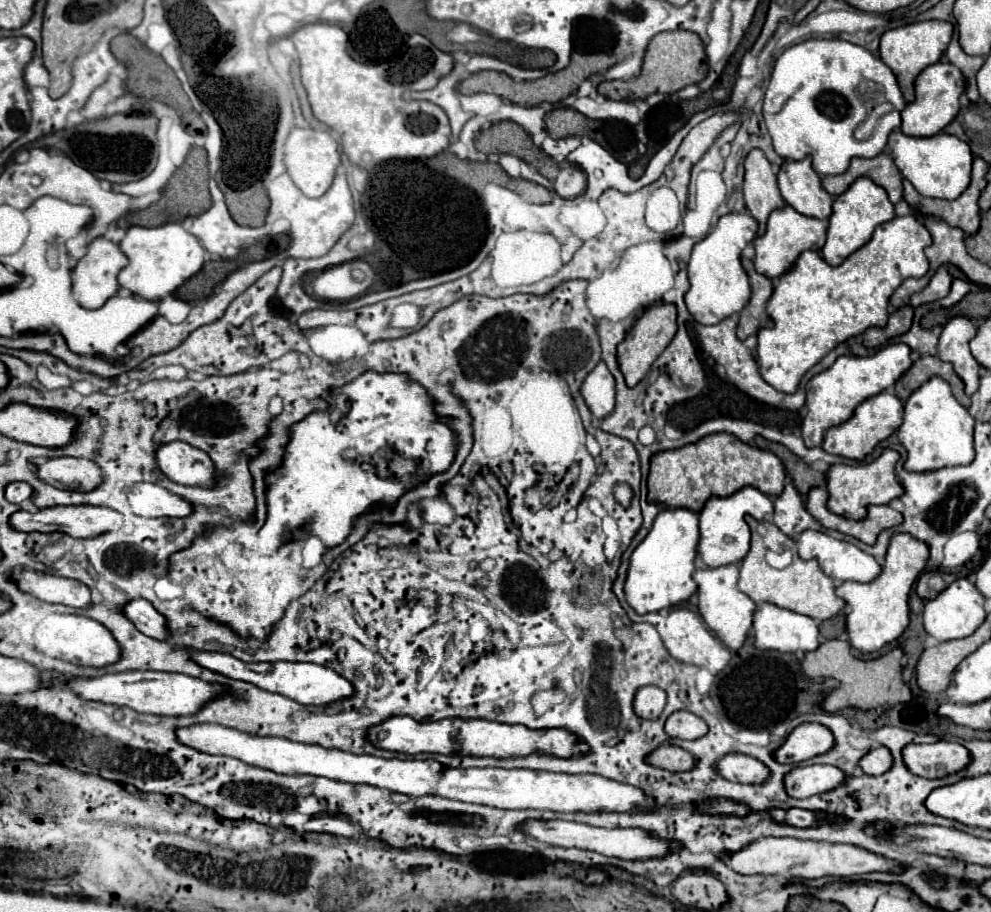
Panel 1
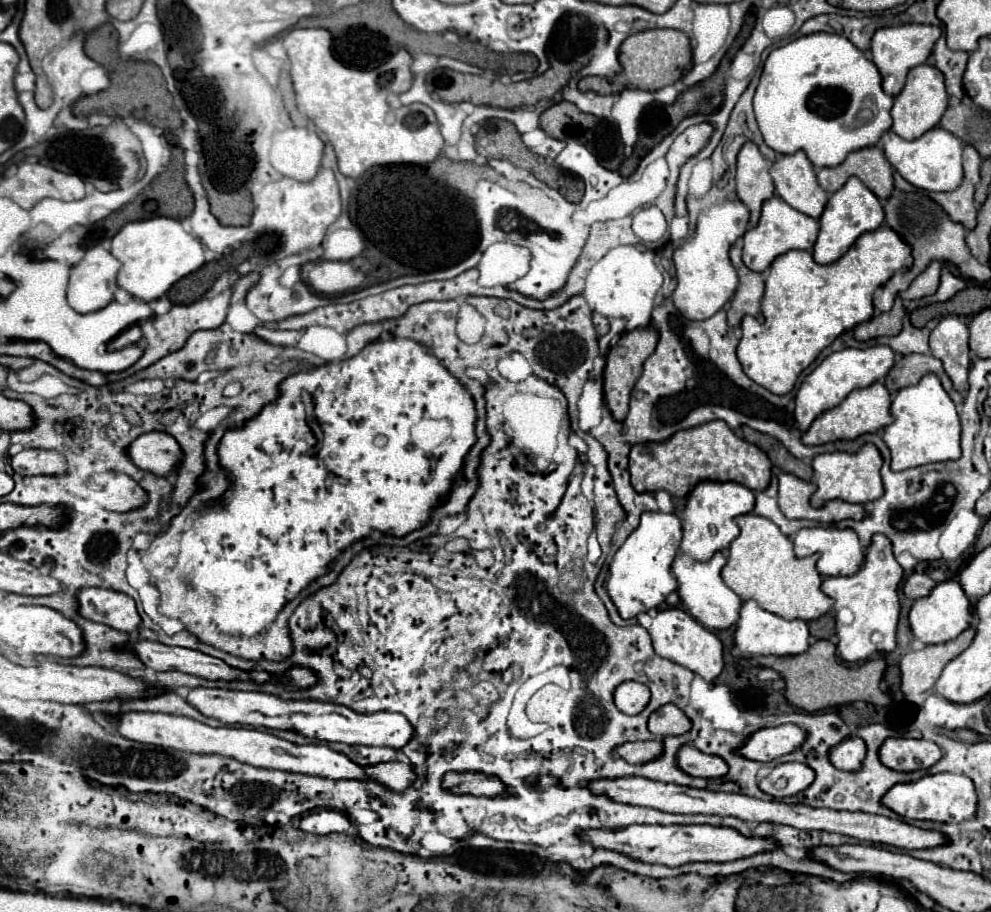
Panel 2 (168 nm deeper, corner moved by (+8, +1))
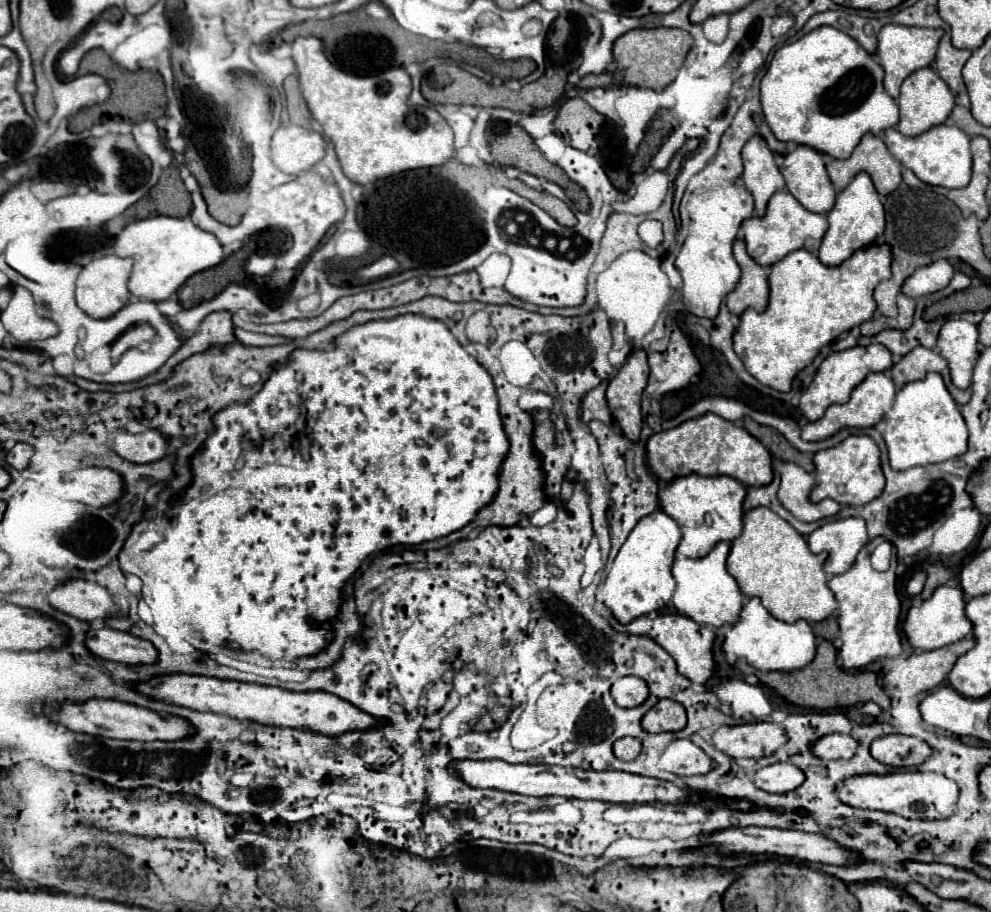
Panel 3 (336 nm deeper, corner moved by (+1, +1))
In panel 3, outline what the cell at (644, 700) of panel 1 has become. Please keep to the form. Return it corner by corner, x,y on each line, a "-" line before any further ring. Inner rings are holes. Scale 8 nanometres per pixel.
625,676
625,678
619,678
613,682
611,696
617,702
617,706
633,708
633,706
639,706
641,702
645,702
645,698
649,696
649,688
645,686
645,682
641,682
641,678

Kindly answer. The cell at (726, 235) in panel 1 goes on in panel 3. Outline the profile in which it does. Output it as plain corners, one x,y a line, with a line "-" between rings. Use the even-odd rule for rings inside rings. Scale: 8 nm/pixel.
725,184
709,192
689,198
689,236
675,260
675,268
683,278
683,304
685,308
703,318
715,318
723,298
733,290
741,270
733,258
733,240
745,218
753,216
753,196
741,184

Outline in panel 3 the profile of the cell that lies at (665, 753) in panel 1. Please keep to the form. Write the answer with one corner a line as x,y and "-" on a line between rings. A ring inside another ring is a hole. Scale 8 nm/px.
631,736
619,738
613,744
613,754
621,760
633,760
639,756
639,752
641,752
641,742
637,738
631,738

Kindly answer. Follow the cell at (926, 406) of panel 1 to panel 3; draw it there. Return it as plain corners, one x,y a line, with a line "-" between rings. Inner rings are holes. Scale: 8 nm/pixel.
929,372
923,380
907,382
895,396
891,412
877,424
889,450
889,464
893,470
907,470
913,466
927,466
945,462
965,454
967,426
957,408
957,402
947,392
941,374

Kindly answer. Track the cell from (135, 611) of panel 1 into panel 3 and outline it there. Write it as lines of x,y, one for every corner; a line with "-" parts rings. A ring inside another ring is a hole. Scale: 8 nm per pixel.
69,578
57,584
47,594
47,602
59,612
85,622
93,622
95,618
107,618
109,614
113,616
119,612
117,602
103,586
81,578

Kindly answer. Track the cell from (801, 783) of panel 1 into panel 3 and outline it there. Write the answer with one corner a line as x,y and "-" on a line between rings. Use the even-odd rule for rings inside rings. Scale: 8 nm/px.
777,762
777,764
765,766
765,768
757,768
751,774
751,780
755,782
757,788
761,788
765,792
783,794
783,792
795,790
797,786
801,786
801,782
805,780
805,776
793,764

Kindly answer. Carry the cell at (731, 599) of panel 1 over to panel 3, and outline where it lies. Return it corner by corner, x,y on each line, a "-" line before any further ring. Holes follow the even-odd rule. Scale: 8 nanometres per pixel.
717,542
713,550
703,558
687,558
687,556
675,558
673,578
677,582
677,588
673,594
673,606
679,614
691,618
697,624
713,628
733,624
737,620
737,614
741,612
743,604
743,594
735,578
725,568
727,556
729,556
729,542

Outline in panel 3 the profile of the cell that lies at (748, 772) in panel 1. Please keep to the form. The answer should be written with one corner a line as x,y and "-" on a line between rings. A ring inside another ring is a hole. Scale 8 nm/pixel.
673,740
659,756
659,768
677,776
707,774
711,770
709,756
689,740

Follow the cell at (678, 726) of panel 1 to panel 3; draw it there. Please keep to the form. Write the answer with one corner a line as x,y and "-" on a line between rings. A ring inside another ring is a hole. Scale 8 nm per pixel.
659,700
643,718
641,726
645,732
677,732
685,728
685,710
679,702
673,700

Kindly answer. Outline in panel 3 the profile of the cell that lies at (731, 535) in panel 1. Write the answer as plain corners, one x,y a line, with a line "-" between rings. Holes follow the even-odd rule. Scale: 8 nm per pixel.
691,474
691,476
679,476
667,482
663,490
659,490
657,510
663,510
681,526
683,538
681,538
681,544
677,546
677,554
687,558
701,558
709,554
709,550
717,542
721,540
731,542
733,538
737,538
737,534
741,534
743,530
741,518
743,518
745,494
747,492
743,484
739,484
735,478
729,478
729,476
705,478
699,474

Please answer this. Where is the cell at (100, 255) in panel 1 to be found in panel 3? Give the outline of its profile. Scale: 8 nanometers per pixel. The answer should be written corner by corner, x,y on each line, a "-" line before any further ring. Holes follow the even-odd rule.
105,256
105,258
95,258
89,262
79,278
77,278
77,304
79,308
97,320
105,320
119,312
127,302
129,302
129,276
131,276
133,260
131,258
119,258
119,256

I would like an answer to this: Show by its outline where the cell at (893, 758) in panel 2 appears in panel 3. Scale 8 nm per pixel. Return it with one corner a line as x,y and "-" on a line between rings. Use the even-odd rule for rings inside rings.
889,734
889,736
873,740
871,744
871,756
895,768
917,766
931,754
933,750
923,740
903,736
903,734

